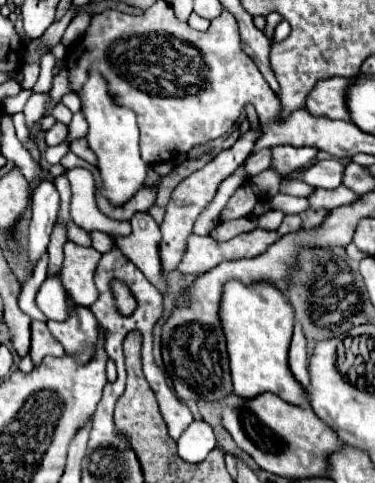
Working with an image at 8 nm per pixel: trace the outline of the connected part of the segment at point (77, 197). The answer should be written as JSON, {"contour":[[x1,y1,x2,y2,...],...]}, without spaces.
{"contour":[[70,169,66,171,66,177,72,187,70,217,78,227,88,231,118,233,118,235,128,235,132,231,128,221,112,221,98,211,94,199,94,179,88,169]]}

